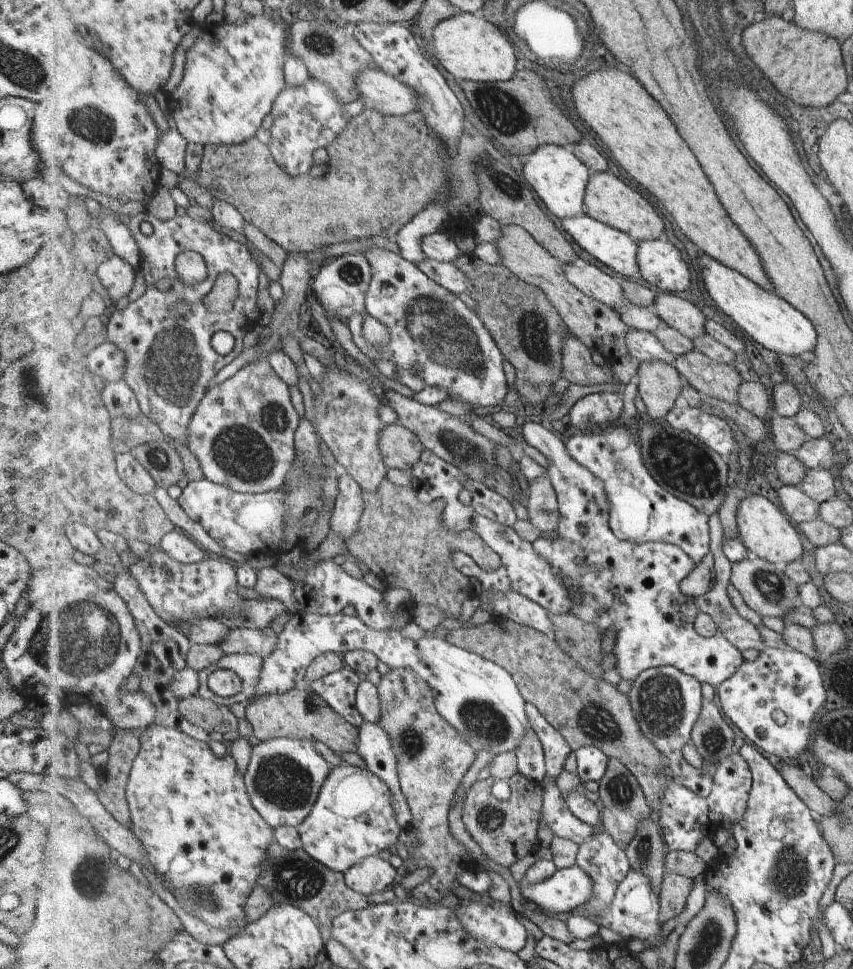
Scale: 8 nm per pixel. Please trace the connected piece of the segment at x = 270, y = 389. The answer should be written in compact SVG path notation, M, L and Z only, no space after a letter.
M260 358L205 394L190 422L187 447L199 460L205 478L213 482L240 493L279 491L298 456L296 430L300 422L289 386Z

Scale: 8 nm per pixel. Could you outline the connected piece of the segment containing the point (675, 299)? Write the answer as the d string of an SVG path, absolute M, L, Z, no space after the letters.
M660 292L655 296L652 306L647 308L657 313L665 324L690 339L707 335L707 320L703 316L703 312L691 302L687 302L685 298L677 296L677 294Z

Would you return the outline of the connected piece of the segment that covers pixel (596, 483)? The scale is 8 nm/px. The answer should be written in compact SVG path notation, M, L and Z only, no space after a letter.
M538 421L525 423L519 430L525 438L525 443L533 446L547 458L547 474L556 488L560 502L561 520L554 531L557 537L551 538L550 534L541 534L534 540L533 546L552 566L558 578L565 583L568 594L571 597L574 594L582 595L582 601L572 602L570 612L585 622L597 623L606 636L611 630L616 634L615 646L610 649L616 658L615 666L621 680L633 682L647 669L673 665L694 676L700 683L710 684L714 689L723 685L744 664L743 654L725 636L702 637L696 631L696 618L702 611L697 604L698 597L691 597L681 590L681 581L697 566L695 559L675 543L632 543L620 539L610 526L611 505L601 478L579 464L569 454L563 440L557 438L545 426L541 426Z

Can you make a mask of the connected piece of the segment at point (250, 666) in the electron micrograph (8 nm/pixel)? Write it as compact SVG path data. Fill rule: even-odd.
M225 654L219 662L211 664L209 668L200 671L200 692L199 694L211 700L220 707L229 707L233 704L248 704L255 698L258 691L259 679L261 676L264 658L255 654ZM217 669L233 670L239 674L243 690L234 697L220 697L215 694L210 686L207 686L207 678Z

